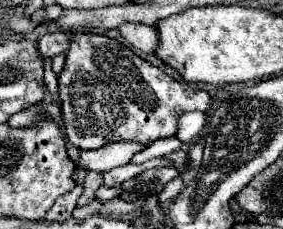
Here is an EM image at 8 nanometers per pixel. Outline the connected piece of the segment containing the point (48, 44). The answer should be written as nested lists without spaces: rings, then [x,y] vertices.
[[[51,32],[51,34],[43,34],[37,44],[39,44],[39,52],[43,58],[53,58],[57,54],[67,52],[69,36],[65,32]]]

